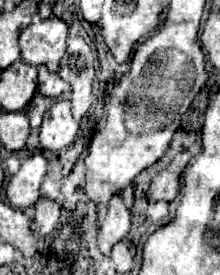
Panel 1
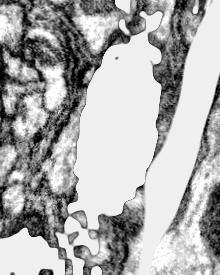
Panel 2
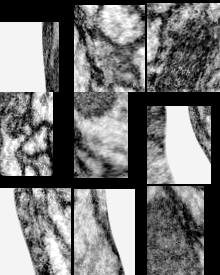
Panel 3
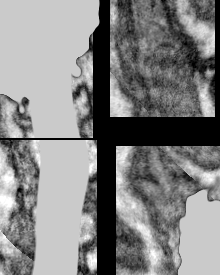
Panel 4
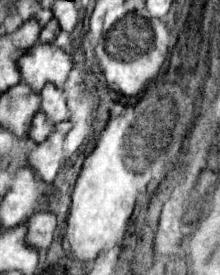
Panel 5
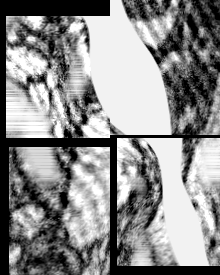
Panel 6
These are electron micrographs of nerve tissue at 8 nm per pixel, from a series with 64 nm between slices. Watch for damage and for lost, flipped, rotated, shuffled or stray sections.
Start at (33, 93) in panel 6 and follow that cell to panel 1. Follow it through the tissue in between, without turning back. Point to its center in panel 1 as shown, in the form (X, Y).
(49, 84)

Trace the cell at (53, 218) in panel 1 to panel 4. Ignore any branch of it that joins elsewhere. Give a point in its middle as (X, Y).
(87, 231)

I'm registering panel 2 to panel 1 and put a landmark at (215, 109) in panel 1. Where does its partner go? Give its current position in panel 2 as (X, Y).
(219, 110)

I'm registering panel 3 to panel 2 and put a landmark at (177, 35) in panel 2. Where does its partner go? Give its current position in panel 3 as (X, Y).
(48, 32)

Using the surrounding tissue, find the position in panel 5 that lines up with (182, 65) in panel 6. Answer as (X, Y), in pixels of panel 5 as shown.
(159, 113)

